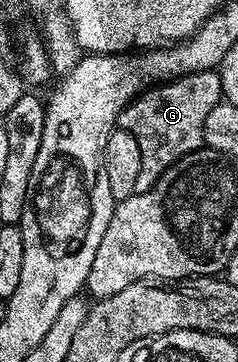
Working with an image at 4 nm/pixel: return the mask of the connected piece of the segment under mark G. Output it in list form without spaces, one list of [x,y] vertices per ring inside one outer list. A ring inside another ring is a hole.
[[[207,69],[201,73],[186,73],[183,77],[173,77],[171,81],[157,83],[138,94],[120,112],[119,128],[138,139],[142,151],[142,171],[138,171],[136,192],[141,193],[154,183],[178,159],[204,145],[204,124],[206,115],[221,104],[219,72]]]

